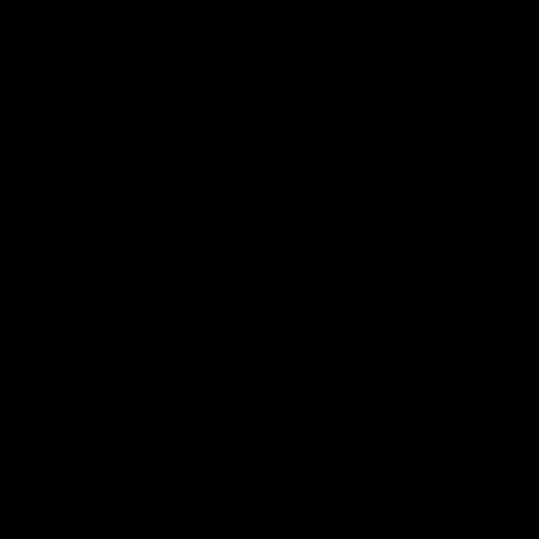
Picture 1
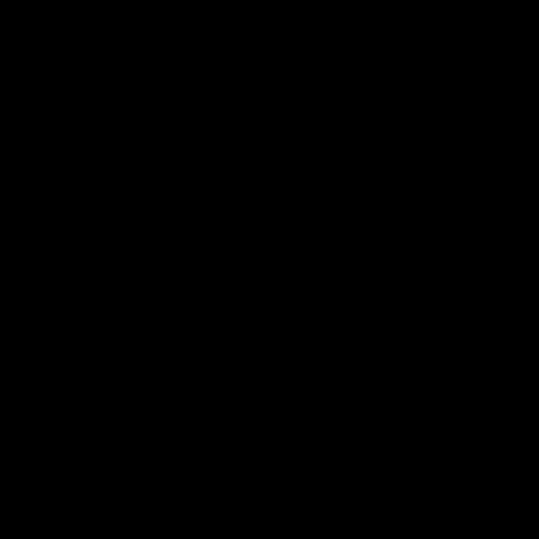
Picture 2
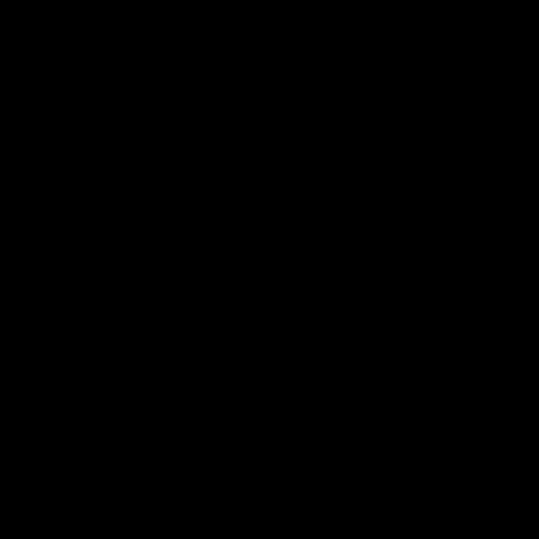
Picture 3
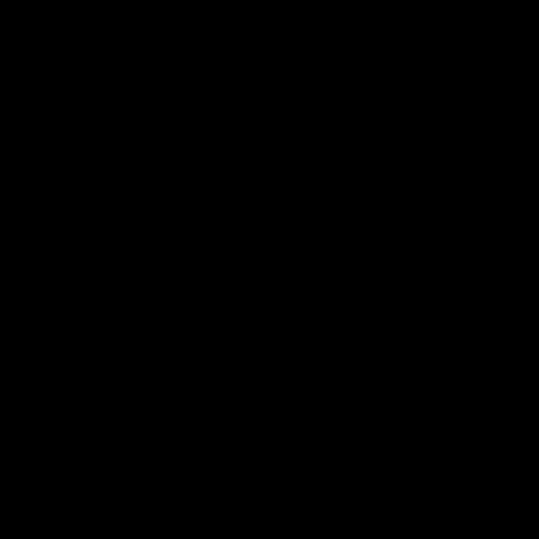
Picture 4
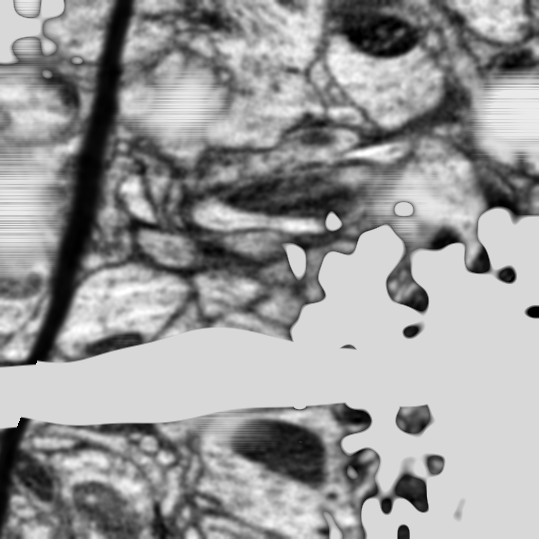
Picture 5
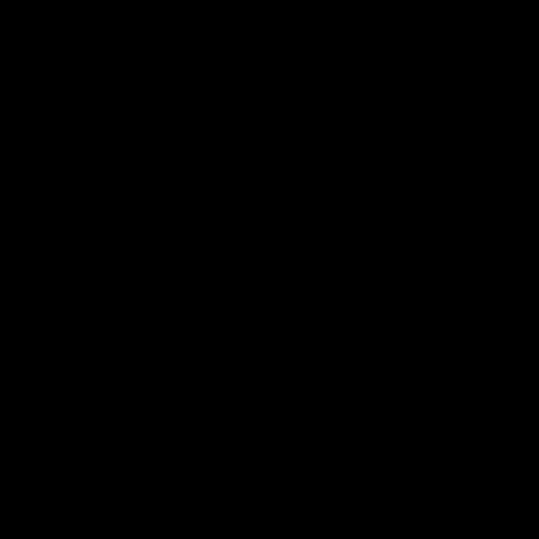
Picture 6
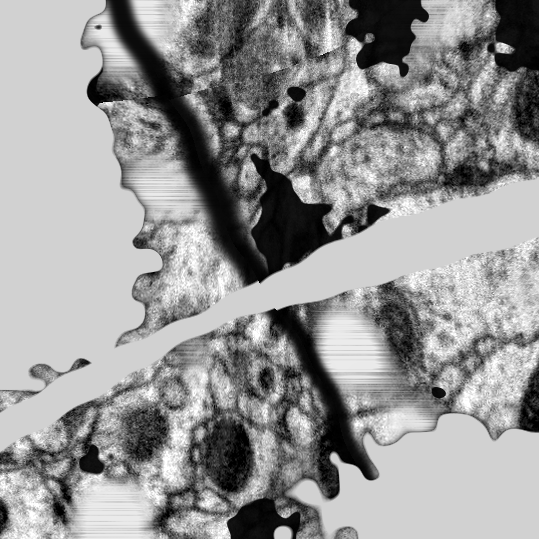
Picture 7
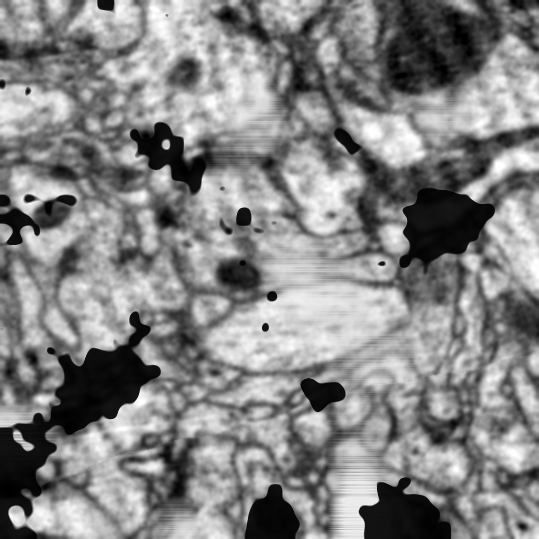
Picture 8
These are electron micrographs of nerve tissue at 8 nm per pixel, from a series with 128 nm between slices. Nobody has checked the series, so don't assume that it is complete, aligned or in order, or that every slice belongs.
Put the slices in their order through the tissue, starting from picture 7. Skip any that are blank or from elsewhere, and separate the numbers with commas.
7, 5, 8

